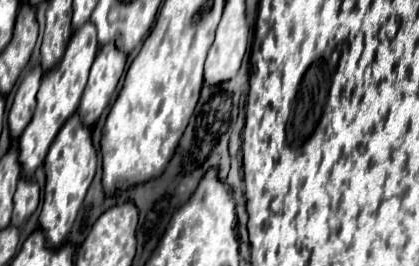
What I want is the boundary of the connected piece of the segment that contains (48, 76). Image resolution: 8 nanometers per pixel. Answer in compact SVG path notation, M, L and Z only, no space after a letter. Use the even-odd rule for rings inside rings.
M85 22L81 28L77 28L71 34L71 40L67 44L65 56L51 70L47 70L43 74L41 88L37 92L37 108L35 108L35 114L33 114L31 122L27 124L27 128L23 130L23 134L17 140L17 146L19 146L19 162L21 162L21 168L23 168L23 176L25 178L31 178L33 172L35 172L35 168L43 164L45 154L47 154L53 138L57 136L59 128L77 110L79 100L81 100L81 94L83 94L83 88L87 84L87 74L89 74L89 68L93 64L93 58L95 58L97 50L99 50L99 42L97 42L95 26L91 22Z

